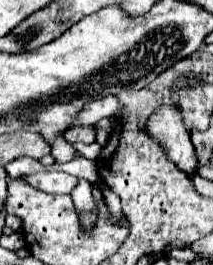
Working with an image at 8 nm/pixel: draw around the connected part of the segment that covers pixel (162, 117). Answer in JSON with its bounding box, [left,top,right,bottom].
[146,105,196,173]

